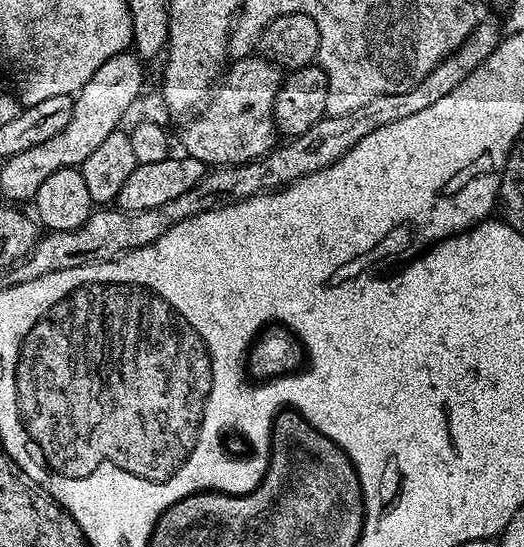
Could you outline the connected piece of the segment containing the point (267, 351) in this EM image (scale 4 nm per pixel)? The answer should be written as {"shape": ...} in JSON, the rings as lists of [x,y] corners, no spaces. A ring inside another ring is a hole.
{"shape":[[[266,316],[266,320],[250,332],[250,340],[242,344],[242,356],[238,356],[238,373],[242,376],[243,386],[250,388],[250,392],[270,388],[270,384],[282,384],[282,380],[310,376],[310,372],[314,372],[314,352],[310,352],[306,336],[302,336],[290,320],[282,320],[282,316]]]}

